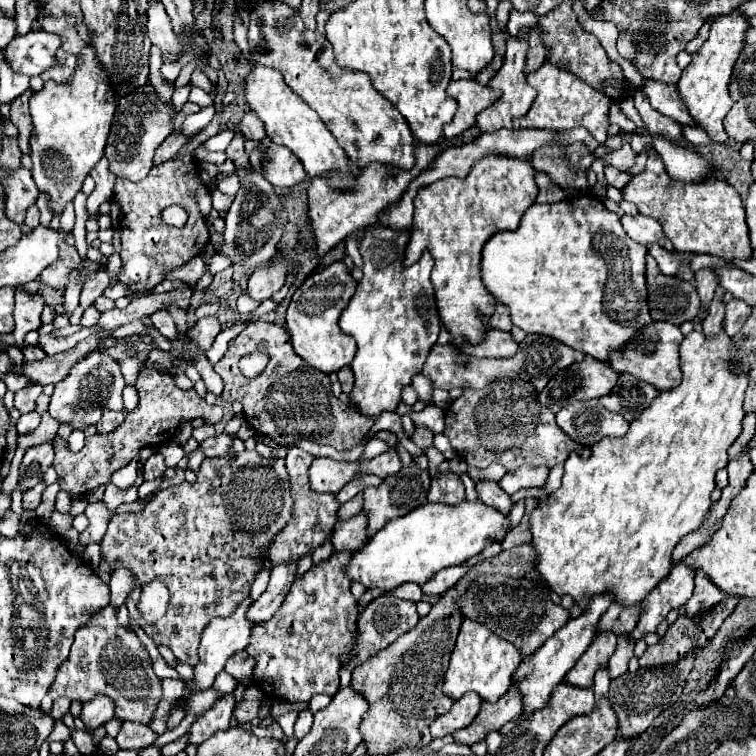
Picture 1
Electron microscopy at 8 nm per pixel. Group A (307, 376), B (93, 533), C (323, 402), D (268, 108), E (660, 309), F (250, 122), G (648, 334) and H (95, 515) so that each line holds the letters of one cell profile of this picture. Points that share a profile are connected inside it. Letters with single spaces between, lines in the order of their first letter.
A C
B H
D
E
F
G

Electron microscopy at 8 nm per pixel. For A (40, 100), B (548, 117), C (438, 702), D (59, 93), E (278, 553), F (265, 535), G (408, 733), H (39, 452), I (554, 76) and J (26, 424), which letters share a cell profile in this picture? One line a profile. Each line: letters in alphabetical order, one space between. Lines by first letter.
A D
B I
C G
E
F
H
J

